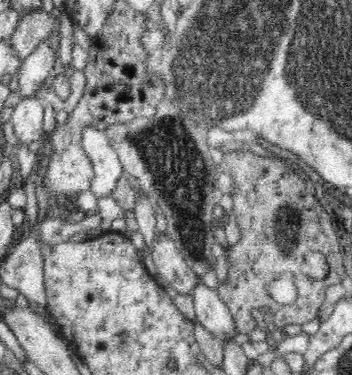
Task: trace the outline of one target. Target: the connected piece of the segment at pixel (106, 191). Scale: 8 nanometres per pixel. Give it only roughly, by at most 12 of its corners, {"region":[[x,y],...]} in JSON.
{"region":[[85,127],[82,144],[94,169],[90,190],[111,197],[124,175],[106,132]]}

